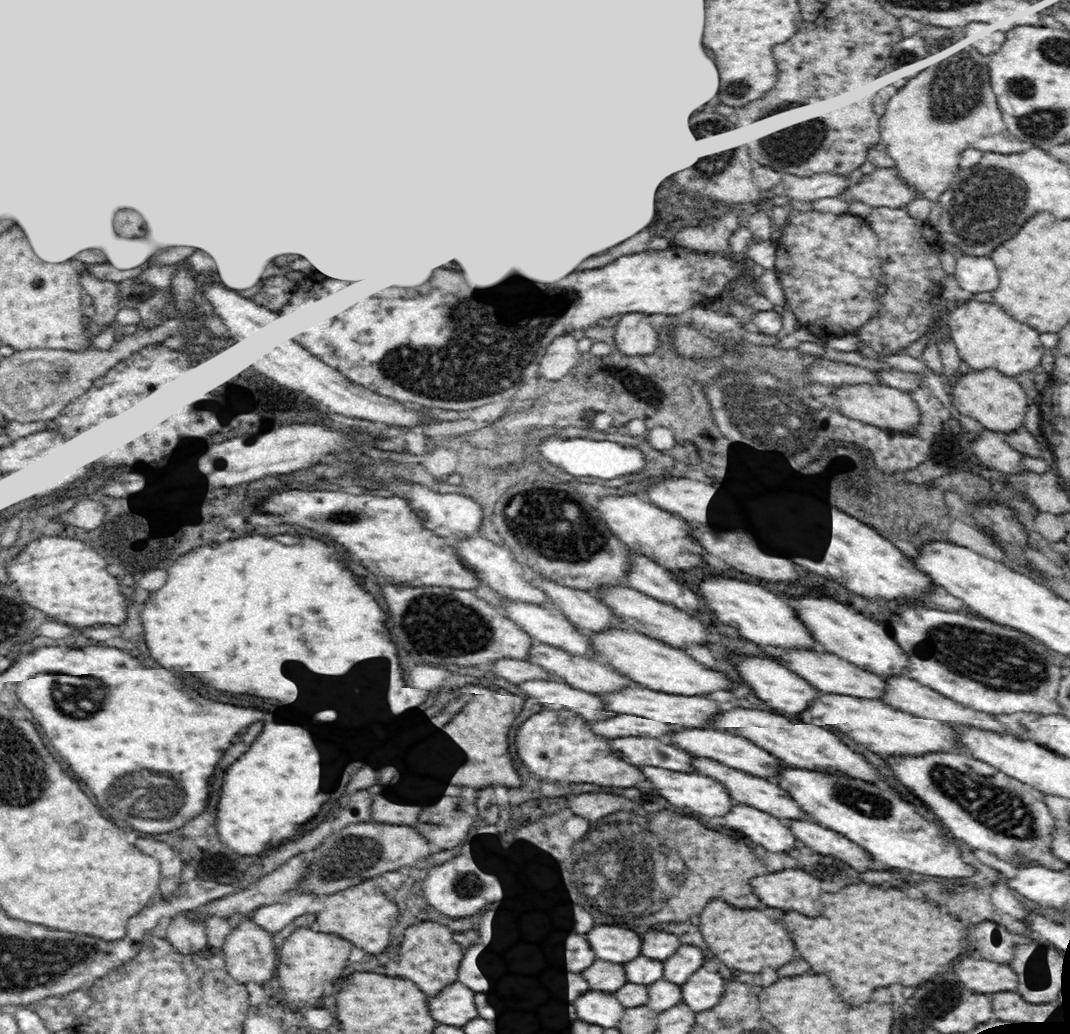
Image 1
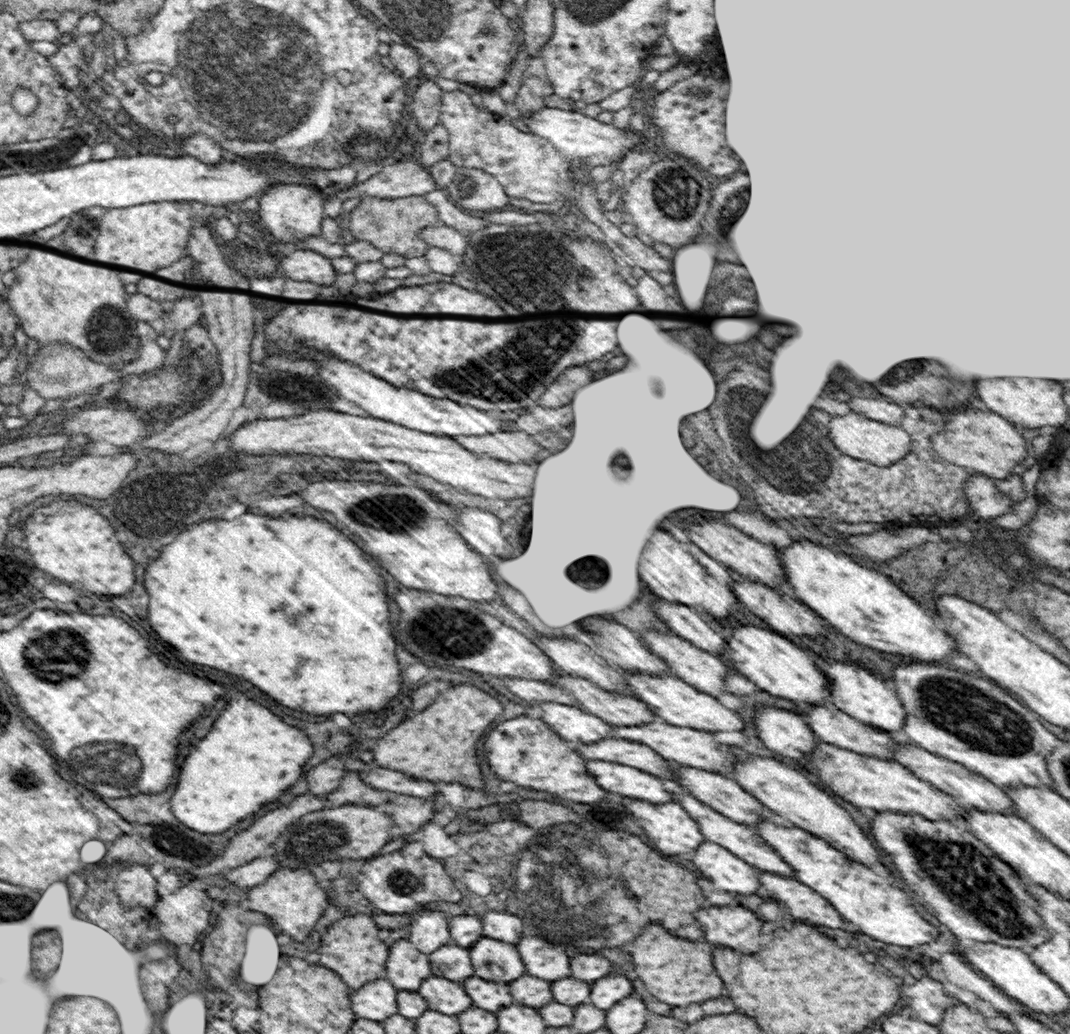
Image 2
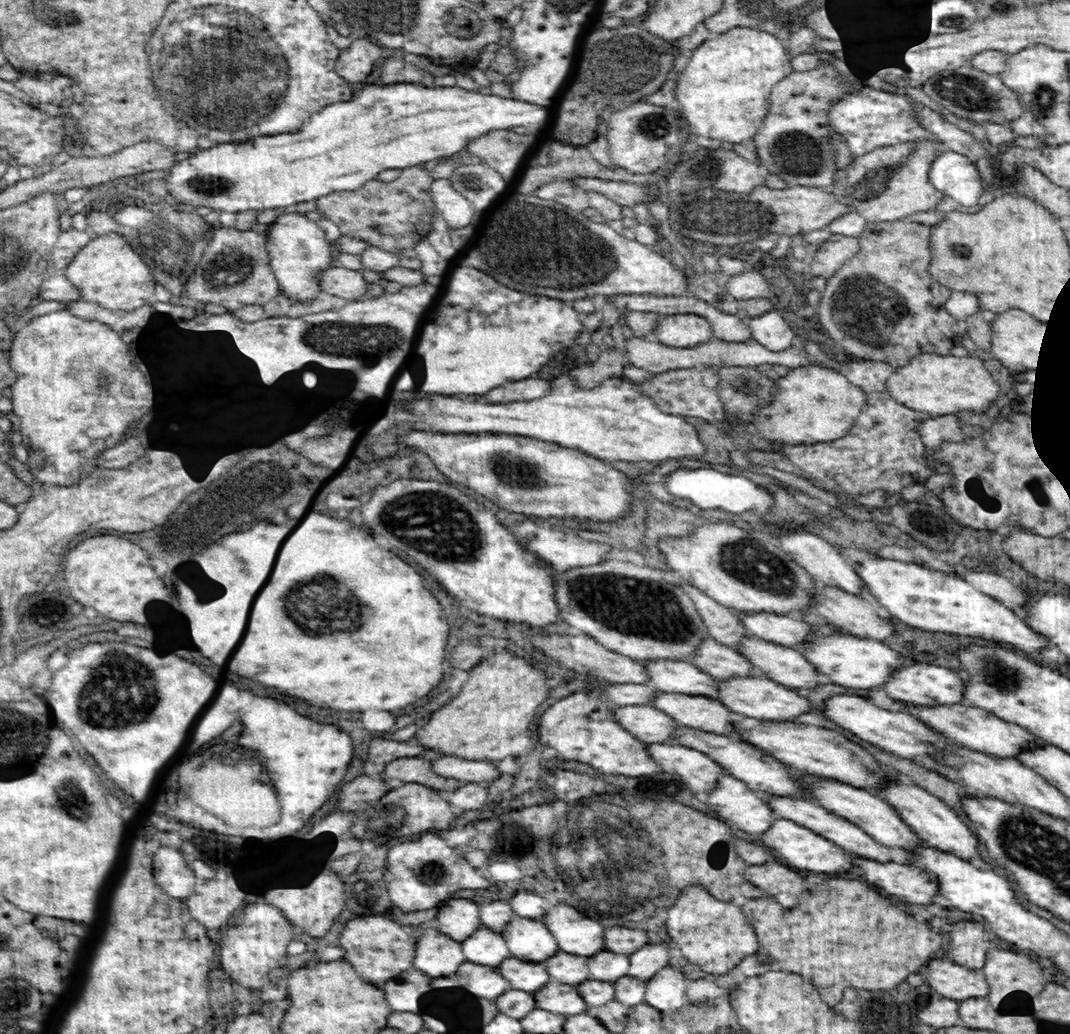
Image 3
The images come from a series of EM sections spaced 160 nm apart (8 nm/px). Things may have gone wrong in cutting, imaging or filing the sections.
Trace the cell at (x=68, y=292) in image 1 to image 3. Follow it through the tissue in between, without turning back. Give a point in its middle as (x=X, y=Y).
(x=78, y=389)

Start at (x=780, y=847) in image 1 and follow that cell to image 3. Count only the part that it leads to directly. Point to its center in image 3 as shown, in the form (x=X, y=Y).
(x=798, y=846)

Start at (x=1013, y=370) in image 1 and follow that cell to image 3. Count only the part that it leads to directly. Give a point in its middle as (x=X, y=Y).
(x=1022, y=344)

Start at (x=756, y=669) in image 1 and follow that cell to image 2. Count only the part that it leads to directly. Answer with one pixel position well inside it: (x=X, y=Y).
(x=784, y=733)

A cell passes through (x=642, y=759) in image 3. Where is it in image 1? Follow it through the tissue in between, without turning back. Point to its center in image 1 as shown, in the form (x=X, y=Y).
(x=557, y=745)

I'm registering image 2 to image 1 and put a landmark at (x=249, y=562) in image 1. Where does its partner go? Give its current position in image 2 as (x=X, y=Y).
(x=250, y=548)

